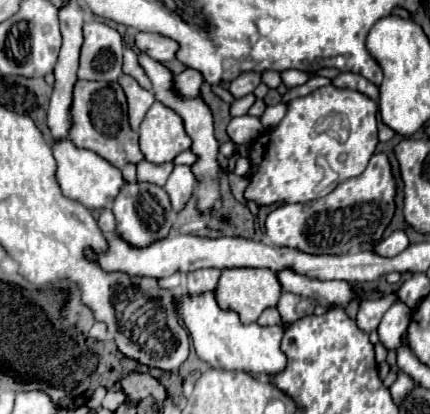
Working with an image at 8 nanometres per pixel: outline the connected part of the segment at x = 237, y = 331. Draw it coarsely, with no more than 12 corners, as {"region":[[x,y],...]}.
{"region":[[213,293],[179,317],[213,369],[279,375],[283,327],[243,325]]}

